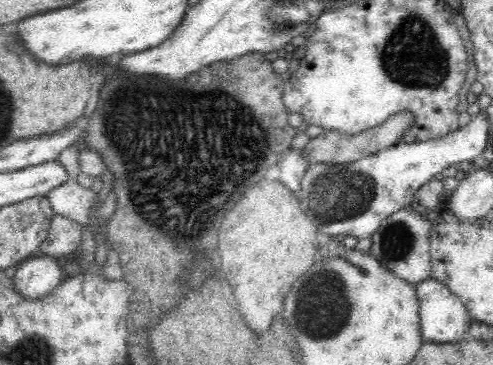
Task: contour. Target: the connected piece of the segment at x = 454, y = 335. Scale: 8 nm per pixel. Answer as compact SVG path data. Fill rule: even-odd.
M430 277L416 284L419 302L419 323L421 337L424 343L450 344L467 339L467 326L470 316L461 300L440 281Z

